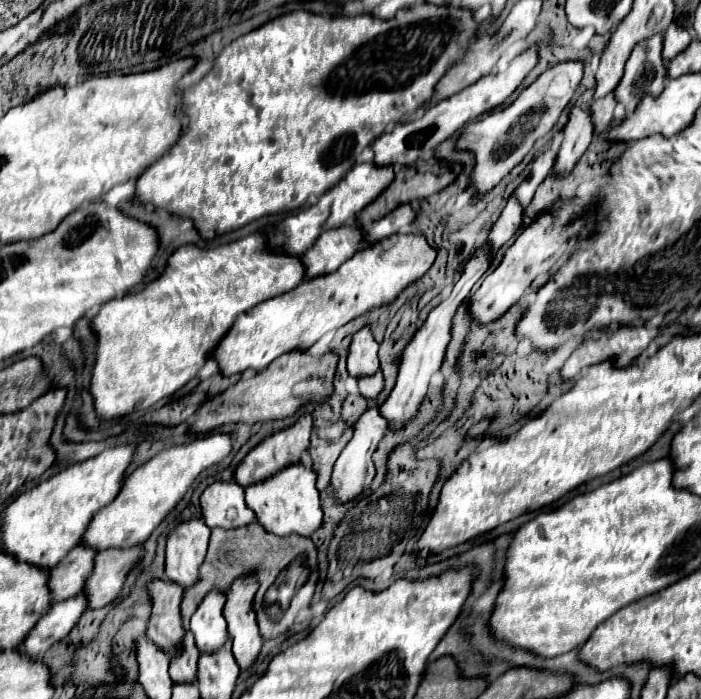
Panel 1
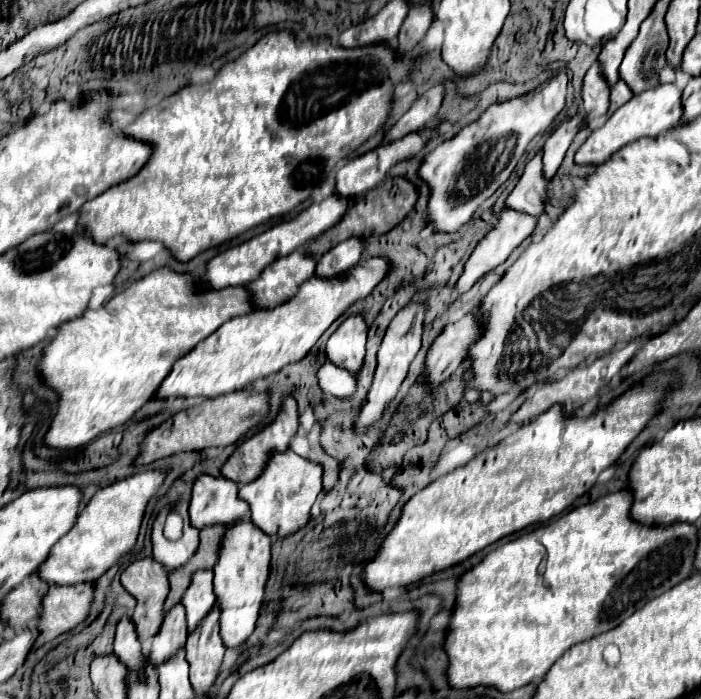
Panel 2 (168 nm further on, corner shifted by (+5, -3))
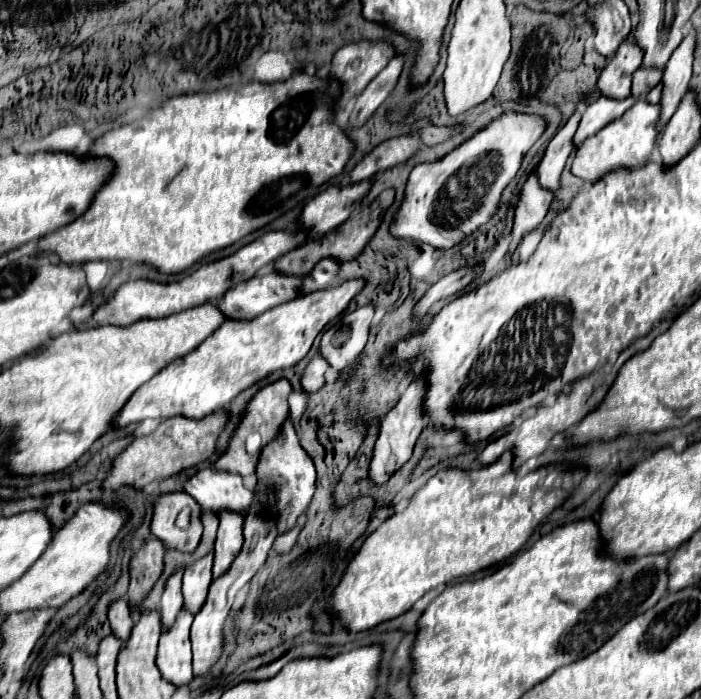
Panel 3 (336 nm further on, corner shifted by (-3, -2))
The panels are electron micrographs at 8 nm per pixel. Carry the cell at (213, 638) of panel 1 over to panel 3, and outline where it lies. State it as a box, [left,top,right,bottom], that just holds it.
[182,553,214,615]

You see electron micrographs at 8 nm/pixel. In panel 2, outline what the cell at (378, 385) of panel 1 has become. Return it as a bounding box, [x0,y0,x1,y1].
[318,362,356,398]

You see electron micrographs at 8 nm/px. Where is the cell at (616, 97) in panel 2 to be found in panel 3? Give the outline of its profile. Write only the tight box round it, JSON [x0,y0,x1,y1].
[630,69,662,99]

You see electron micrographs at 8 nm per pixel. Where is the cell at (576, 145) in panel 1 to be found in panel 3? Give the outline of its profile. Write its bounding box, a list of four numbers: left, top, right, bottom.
[596,41,640,99]

